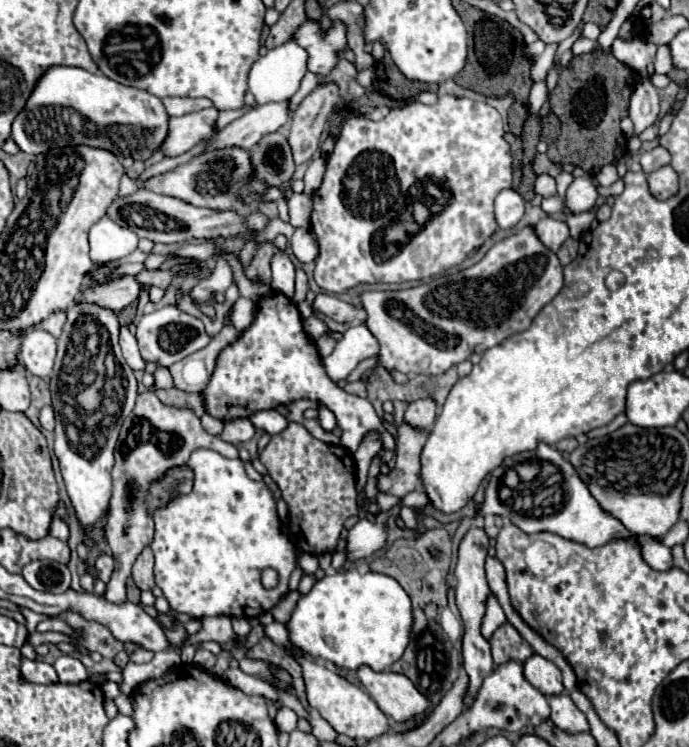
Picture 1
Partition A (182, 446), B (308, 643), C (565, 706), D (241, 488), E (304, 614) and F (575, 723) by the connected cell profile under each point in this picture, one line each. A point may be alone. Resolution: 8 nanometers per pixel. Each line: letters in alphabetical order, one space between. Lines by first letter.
A
B E
C F
D

